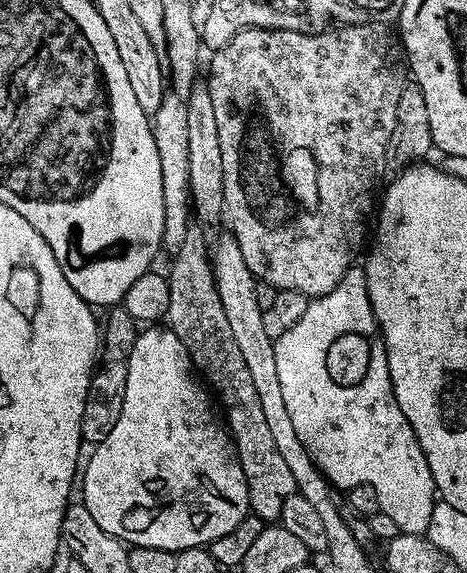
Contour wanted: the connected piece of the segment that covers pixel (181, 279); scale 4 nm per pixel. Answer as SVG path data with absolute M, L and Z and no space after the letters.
M191 224L182 231L183 239L179 242L179 251L174 252L171 258L171 273L167 278L169 288L169 306L165 315L165 322L170 330L184 342L187 354L191 357L194 369L205 379L206 385L217 395L218 401L223 401L227 409L225 425L231 435L231 441L238 455L240 468L244 472L247 483L248 500L254 517L263 519L264 523L271 524L283 510L283 501L290 494L296 493L293 472L289 472L289 464L281 457L277 450L277 443L269 432L269 424L261 408L261 400L257 400L257 388L253 388L253 380L249 376L249 367L237 348L237 340L233 338L233 331L229 328L229 320L225 320L225 308L221 308L221 300L215 291L215 277L211 274L209 261L209 242L203 239L203 234L198 230L198 225Z

